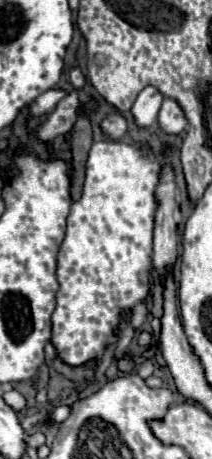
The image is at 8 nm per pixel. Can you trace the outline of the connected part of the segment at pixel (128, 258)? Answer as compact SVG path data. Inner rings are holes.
M93 142L91 150L89 150L89 158L87 158L87 172L85 172L85 184L83 184L83 196L79 202L73 202L71 206L71 214L67 218L67 234L65 240L59 248L59 256L57 256L57 280L59 280L59 290L57 290L57 306L53 312L53 336L51 342L57 348L59 358L63 358L65 362L73 364L73 366L81 366L87 364L89 360L93 360L95 356L101 358L103 350L117 342L117 336L113 334L113 328L119 324L121 314L131 310L139 300L143 300L149 294L149 270L151 270L151 244L153 244L153 218L155 218L155 186L159 180L159 162L157 160L149 160L147 156L147 148L141 146L137 148L137 144L125 144L125 142Z

